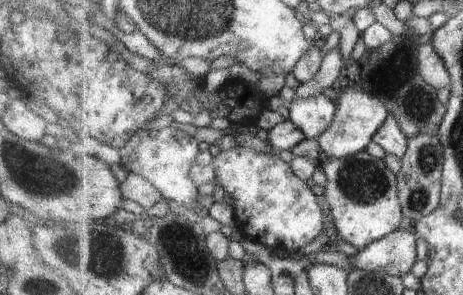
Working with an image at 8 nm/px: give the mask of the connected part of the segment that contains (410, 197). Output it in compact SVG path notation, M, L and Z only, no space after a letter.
M421 135L416 136L415 138L412 138L410 140L409 150L408 153L404 156L404 165L403 168L398 172L398 181L400 182L400 199L402 202L402 205L404 206L404 215L406 216L407 223L405 223L404 228L405 229L411 229L413 228L411 221L416 222L416 229L417 229L417 222L419 222L422 218L428 217L432 212L435 212L437 208L439 208L439 205L442 201L442 190L443 190L443 183L444 183L444 162L445 162L445 153L444 153L444 146L441 140L440 135Z

